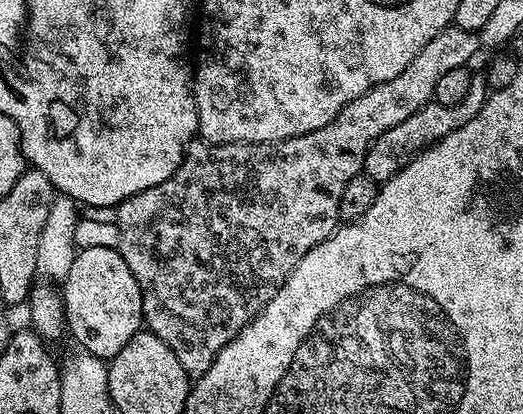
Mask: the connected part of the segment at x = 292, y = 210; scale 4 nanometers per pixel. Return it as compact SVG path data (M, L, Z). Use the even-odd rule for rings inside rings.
M453 26L446 28L440 34L436 34L436 38L432 38L432 42L428 42L428 46L424 46L424 50L420 50L420 54L416 54L416 58L412 58L412 62L408 62L408 66L400 70L396 78L388 78L388 82L380 82L364 94L360 94L360 98L352 98L352 102L348 102L348 106L344 106L340 114L336 114L336 118L328 122L328 126L320 126L320 130L312 130L308 134L300 134L287 140L277 140L275 144L209 144L204 139L195 138L186 147L178 169L163 184L157 184L148 190L138 192L117 205L117 226L120 230L118 251L122 253L124 262L128 262L128 270L132 270L140 286L142 319L145 327L155 332L160 338L164 338L164 342L168 342L172 354L176 354L176 362L180 362L180 366L184 366L184 370L191 377L197 378L209 370L214 361L214 355L224 350L224 346L228 346L228 342L232 342L232 338L236 338L236 334L240 334L240 330L244 330L244 326L248 326L251 320L261 312L262 307L282 287L282 281L286 276L292 274L300 258L304 258L304 254L308 254L312 246L320 246L320 242L328 239L334 233L334 229L339 227L340 194L344 194L344 186L348 186L348 182L352 182L352 178L356 178L362 172L364 158L368 154L370 144L376 142L376 138L380 138L384 130L392 130L392 126L400 126L404 118L412 118L416 110L431 103L438 79L448 74L448 70L467 67L471 63L469 60L477 52L480 52L479 33L460 30Z

